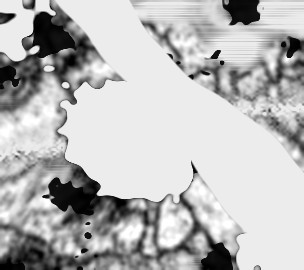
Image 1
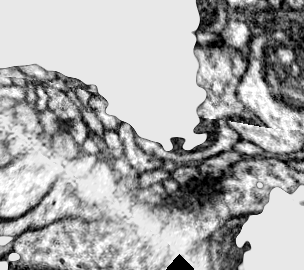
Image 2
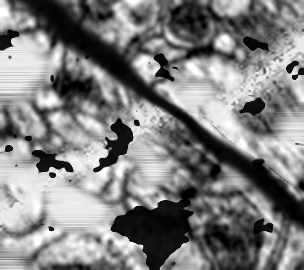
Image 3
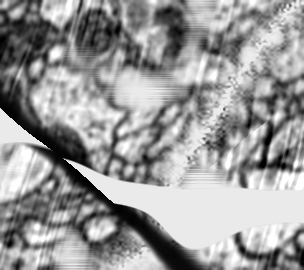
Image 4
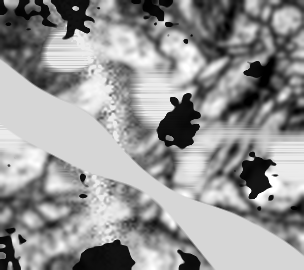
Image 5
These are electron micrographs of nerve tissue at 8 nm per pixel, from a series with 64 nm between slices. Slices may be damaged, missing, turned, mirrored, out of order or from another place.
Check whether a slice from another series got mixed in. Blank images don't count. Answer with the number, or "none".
none

